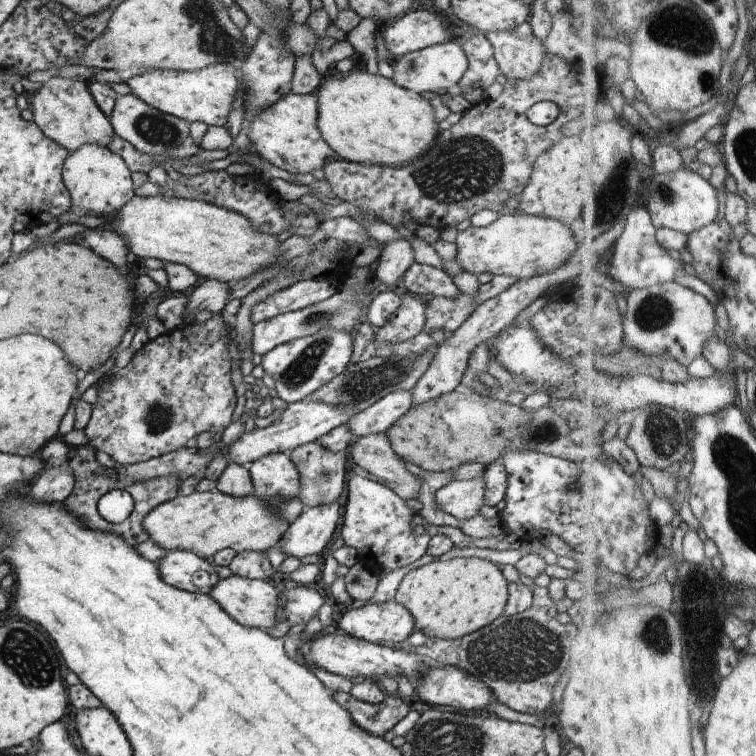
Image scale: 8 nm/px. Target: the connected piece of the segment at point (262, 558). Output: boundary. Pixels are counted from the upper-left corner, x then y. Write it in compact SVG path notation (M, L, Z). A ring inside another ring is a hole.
M254 550L236 553L229 568L232 574L260 580L270 578L276 571L270 564L266 551Z

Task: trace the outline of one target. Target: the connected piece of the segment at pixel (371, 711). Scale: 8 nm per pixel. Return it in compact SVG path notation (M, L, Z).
M337 692L333 698L340 707L349 712L354 724L358 724L362 730L374 736L383 737L410 712L410 702L406 702L398 695L386 696L380 704L356 700L350 693L345 692Z

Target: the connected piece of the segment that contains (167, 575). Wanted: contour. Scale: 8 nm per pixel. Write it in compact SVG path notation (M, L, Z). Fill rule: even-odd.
M168 551L166 556L156 563L160 578L180 590L208 595L219 580L212 561L192 551Z

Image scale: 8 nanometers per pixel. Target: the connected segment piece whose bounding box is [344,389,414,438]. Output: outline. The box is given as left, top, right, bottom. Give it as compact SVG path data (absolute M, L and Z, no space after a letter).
M396 389L383 396L370 408L352 415L344 426L348 426L352 436L356 438L368 434L387 433L388 428L394 426L412 408L412 404L414 404L412 389Z

